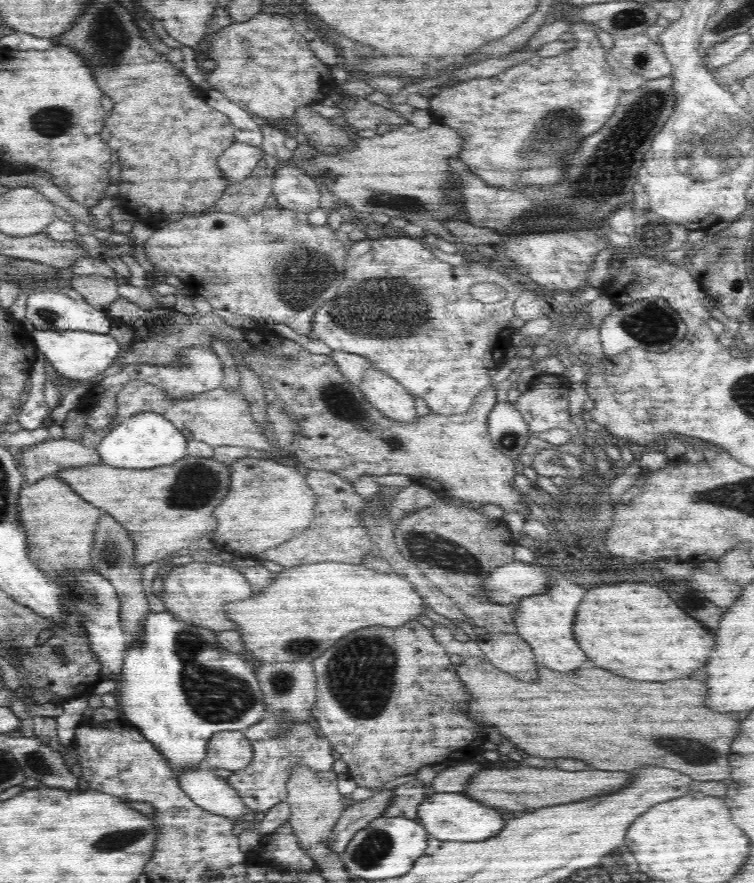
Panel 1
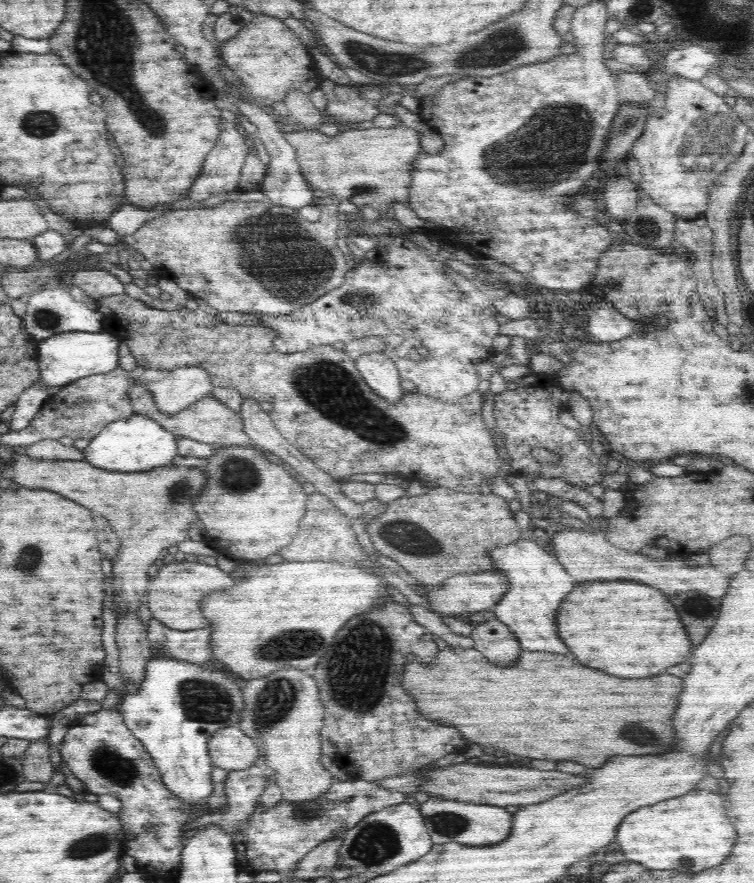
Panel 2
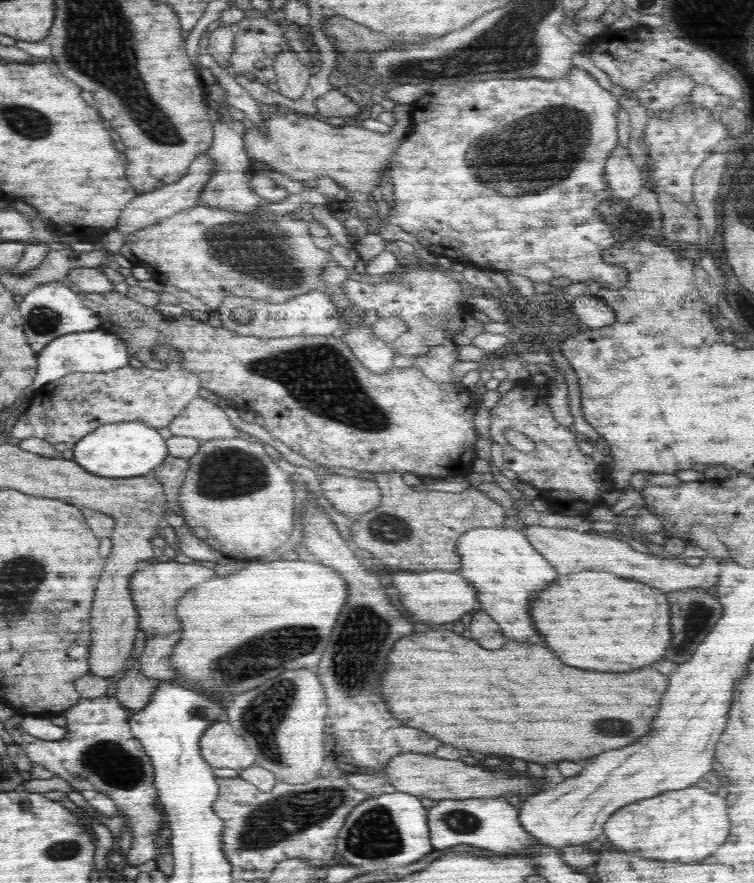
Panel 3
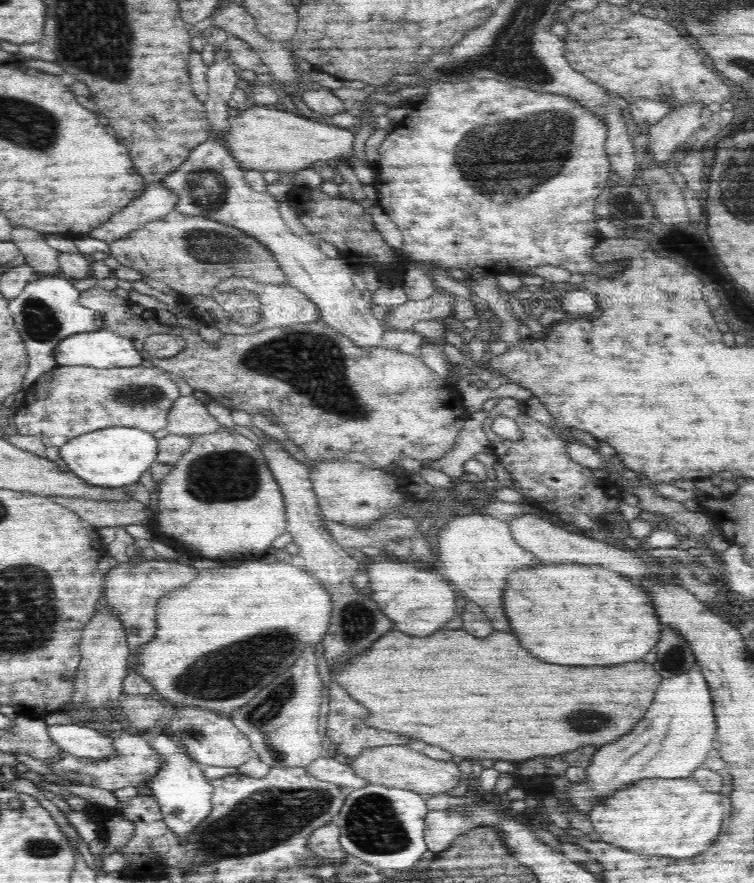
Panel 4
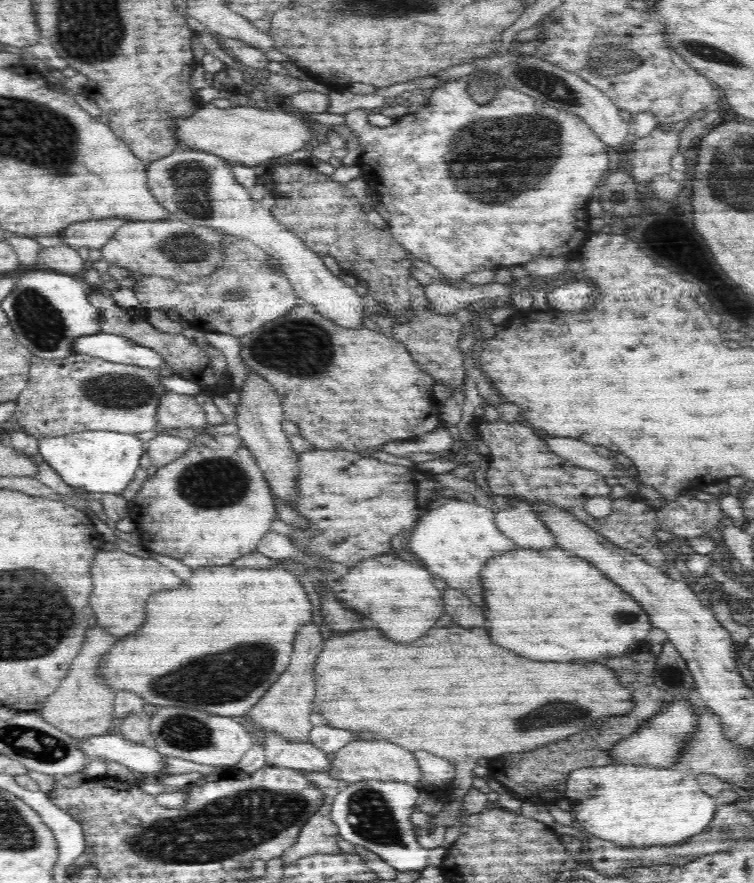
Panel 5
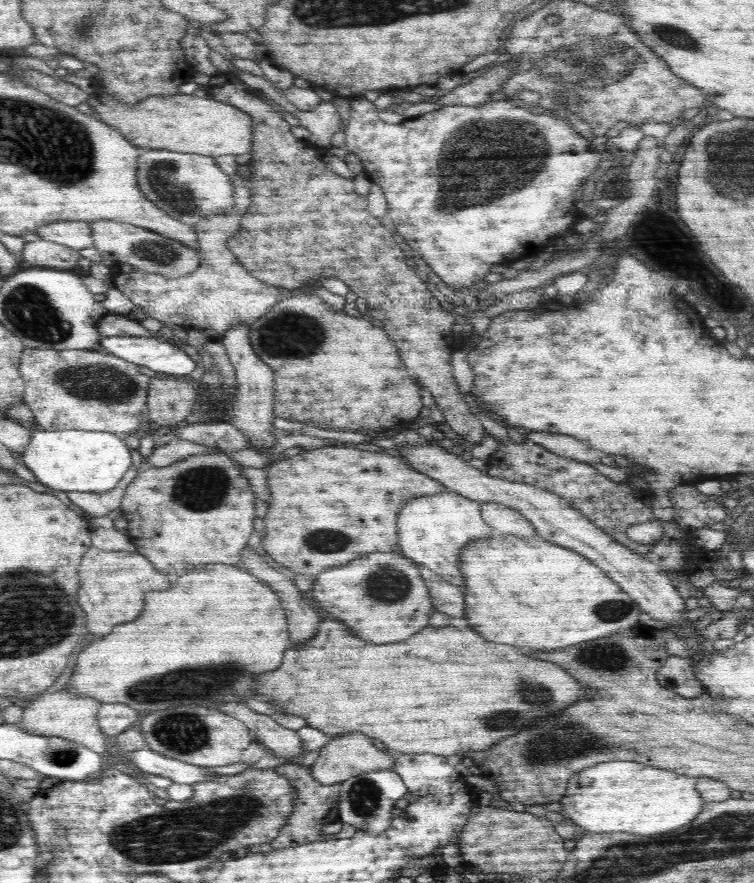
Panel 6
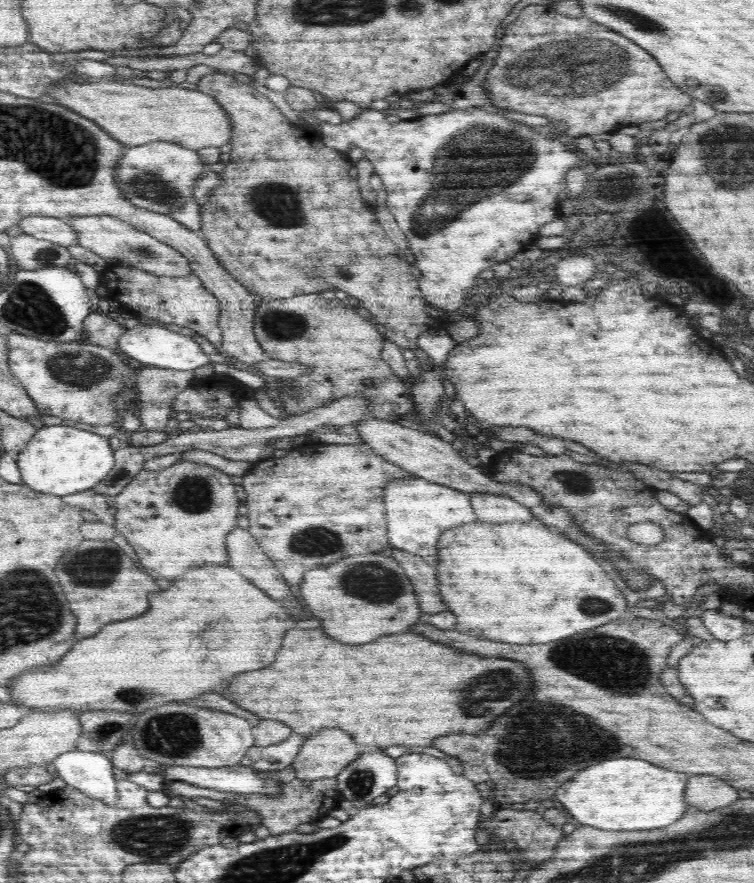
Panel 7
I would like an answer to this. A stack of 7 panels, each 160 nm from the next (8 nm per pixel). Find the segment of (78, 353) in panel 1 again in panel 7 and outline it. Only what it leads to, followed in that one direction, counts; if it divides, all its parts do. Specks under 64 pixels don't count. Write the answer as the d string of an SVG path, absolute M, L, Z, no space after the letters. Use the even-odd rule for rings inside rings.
M137 325L119 337L118 348L130 356L133 364L156 366L180 371L194 371L210 363L208 355L202 351L193 338L182 336L162 327L162 325Z

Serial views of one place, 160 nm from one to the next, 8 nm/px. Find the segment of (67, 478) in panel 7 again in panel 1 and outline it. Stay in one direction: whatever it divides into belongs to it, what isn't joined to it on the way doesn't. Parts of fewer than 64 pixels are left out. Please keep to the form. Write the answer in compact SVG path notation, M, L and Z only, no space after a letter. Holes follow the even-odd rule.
M140 412L117 424L98 444L96 451L103 464L116 468L146 469L163 467L187 456L186 437L164 416Z

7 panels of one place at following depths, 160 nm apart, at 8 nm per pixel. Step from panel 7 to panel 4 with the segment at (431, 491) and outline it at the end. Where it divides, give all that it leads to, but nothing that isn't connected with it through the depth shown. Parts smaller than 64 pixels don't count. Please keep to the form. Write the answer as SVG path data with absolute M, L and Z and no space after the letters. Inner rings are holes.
M480 510L468 511L467 515L455 515L448 519L437 534L435 550L444 576L464 592L472 605L483 610L492 626L500 632L512 632L504 614L504 588L508 576L520 568L534 568L542 564L539 558L524 550L510 532L507 522L483 514Z

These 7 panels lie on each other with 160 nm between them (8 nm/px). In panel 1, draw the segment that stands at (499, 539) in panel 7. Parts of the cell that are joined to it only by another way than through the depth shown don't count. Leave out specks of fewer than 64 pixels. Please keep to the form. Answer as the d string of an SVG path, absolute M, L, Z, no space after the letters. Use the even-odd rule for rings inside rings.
M604 584L586 592L578 614L576 614L576 642L584 650L584 654L600 668L610 670L618 676L632 678L632 680L654 680L654 682L668 682L678 678L690 678L692 672L706 666L710 654L716 648L716 636L698 624L698 620L690 618L682 608L678 608L672 598L658 588L654 590L652 584Z

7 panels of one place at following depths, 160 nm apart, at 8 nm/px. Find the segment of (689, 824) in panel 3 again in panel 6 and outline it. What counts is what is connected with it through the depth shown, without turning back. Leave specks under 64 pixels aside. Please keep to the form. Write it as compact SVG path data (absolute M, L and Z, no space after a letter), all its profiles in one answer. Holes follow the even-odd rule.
M628 762L596 764L571 776L567 790L559 800L573 825L586 831L625 832L652 836L692 823L705 803L696 791L697 778L680 775L650 765Z

